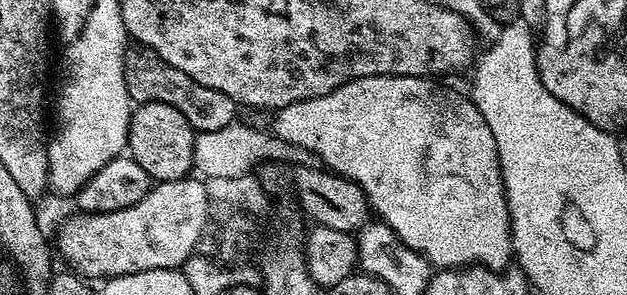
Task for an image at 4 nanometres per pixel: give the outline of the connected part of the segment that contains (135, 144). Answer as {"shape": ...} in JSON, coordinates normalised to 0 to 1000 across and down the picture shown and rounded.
{"shape":[[[262,346],[219,356],[207,386],[207,451],[201,471],[204,525],[239,597],[241,614],[295,610],[309,566],[308,495],[313,451],[287,373]]]}

